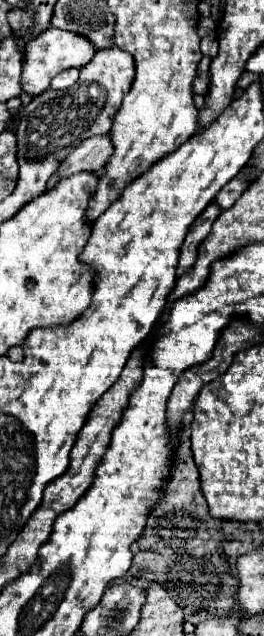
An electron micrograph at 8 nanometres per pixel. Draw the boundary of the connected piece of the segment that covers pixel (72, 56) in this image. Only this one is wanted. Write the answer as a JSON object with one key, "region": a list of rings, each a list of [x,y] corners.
{"region":[[[50,26],[46,32],[36,36],[34,40],[26,42],[26,62],[24,62],[24,70],[22,70],[22,90],[32,94],[32,96],[38,96],[38,94],[42,94],[44,90],[50,88],[50,80],[58,72],[68,70],[68,68],[82,68],[94,58],[94,54],[96,54],[96,48],[92,46],[92,42],[88,42],[88,38]]]}

